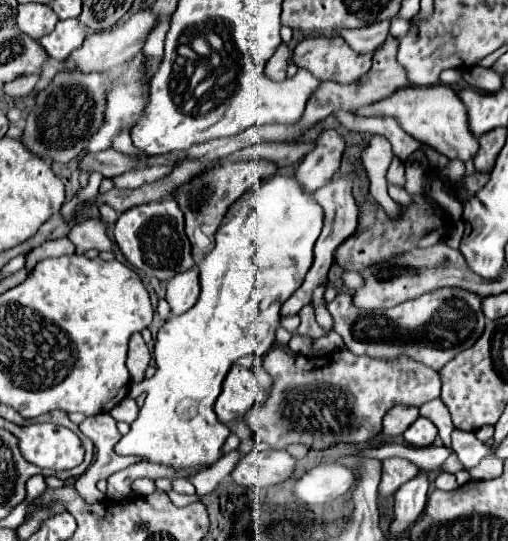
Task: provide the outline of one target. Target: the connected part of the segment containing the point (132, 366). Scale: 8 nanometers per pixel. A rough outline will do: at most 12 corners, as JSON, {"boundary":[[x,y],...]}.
{"boundary":[[142,334],[130,338],[126,362],[134,382],[144,380],[150,362]]}

